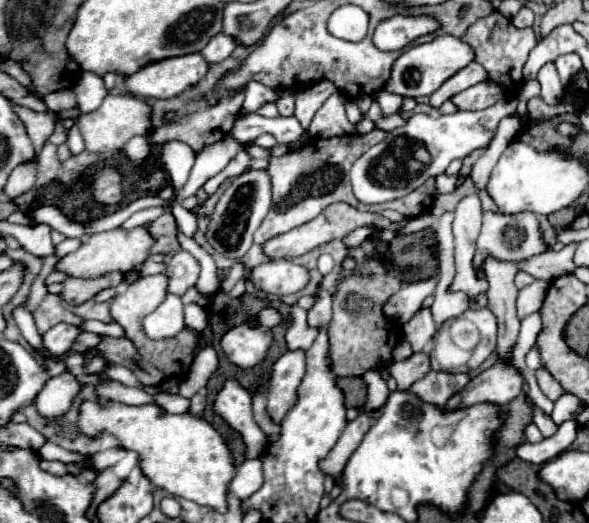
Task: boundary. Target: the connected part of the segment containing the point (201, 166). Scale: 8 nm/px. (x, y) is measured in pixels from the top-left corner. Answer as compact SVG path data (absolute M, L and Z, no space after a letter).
M226 135L222 141L218 141L216 145L204 147L202 153L196 155L198 159L195 161L189 178L182 189L184 189L188 183L190 183L190 185L194 183L196 187L202 188L205 184L204 181L208 181L210 177L218 175L220 169L226 167L240 151L242 151L242 143L230 139L228 135Z

